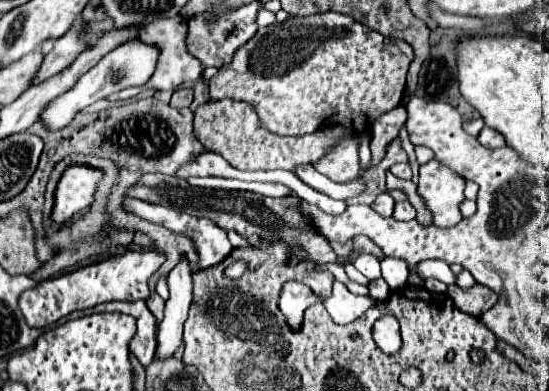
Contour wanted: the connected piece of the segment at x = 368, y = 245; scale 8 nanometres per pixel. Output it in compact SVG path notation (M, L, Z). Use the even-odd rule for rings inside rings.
M357 235L353 238L353 248L356 254L354 254L354 259L361 252L369 253L375 255L379 260L382 260L385 255L381 251L381 249L367 236Z

